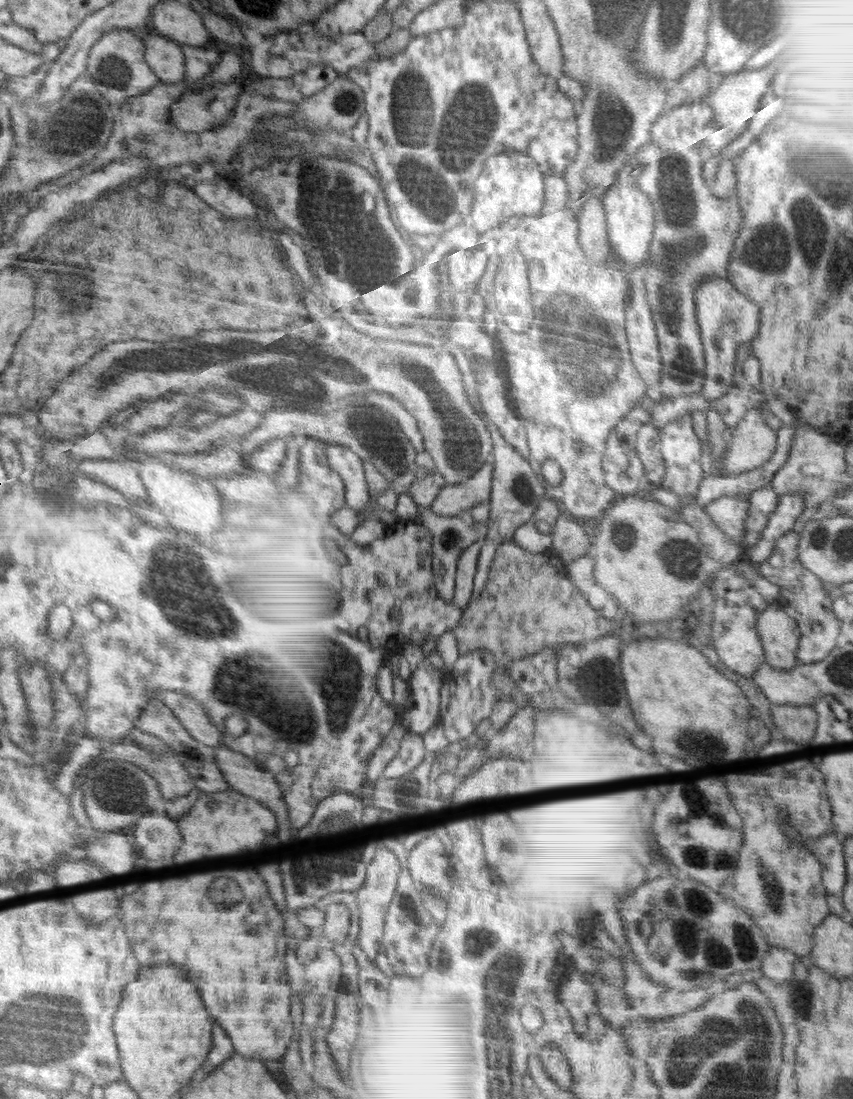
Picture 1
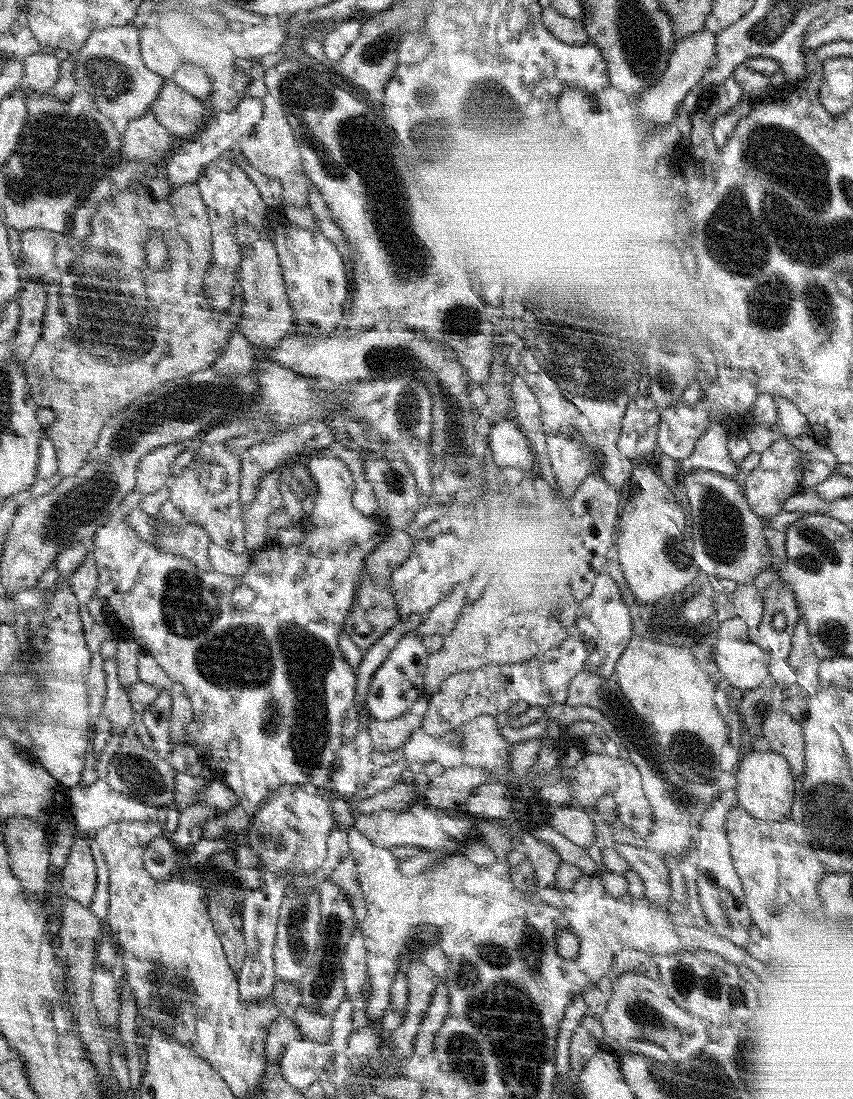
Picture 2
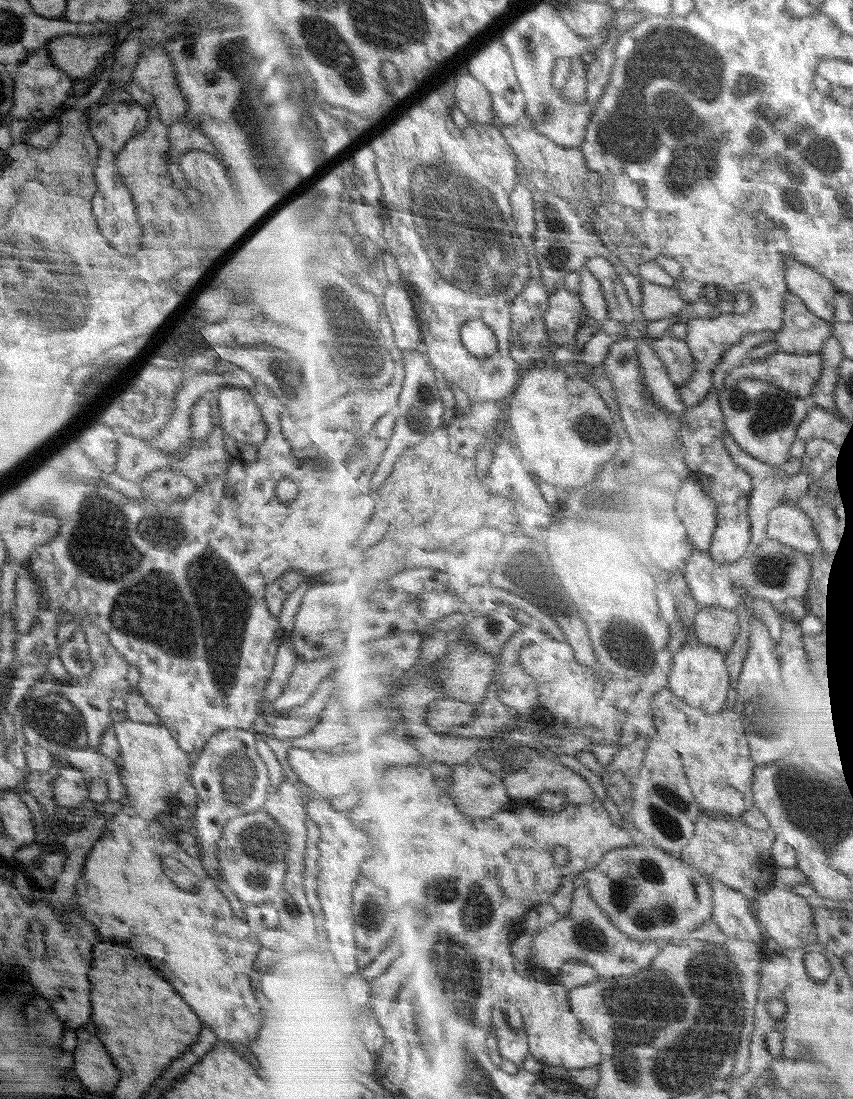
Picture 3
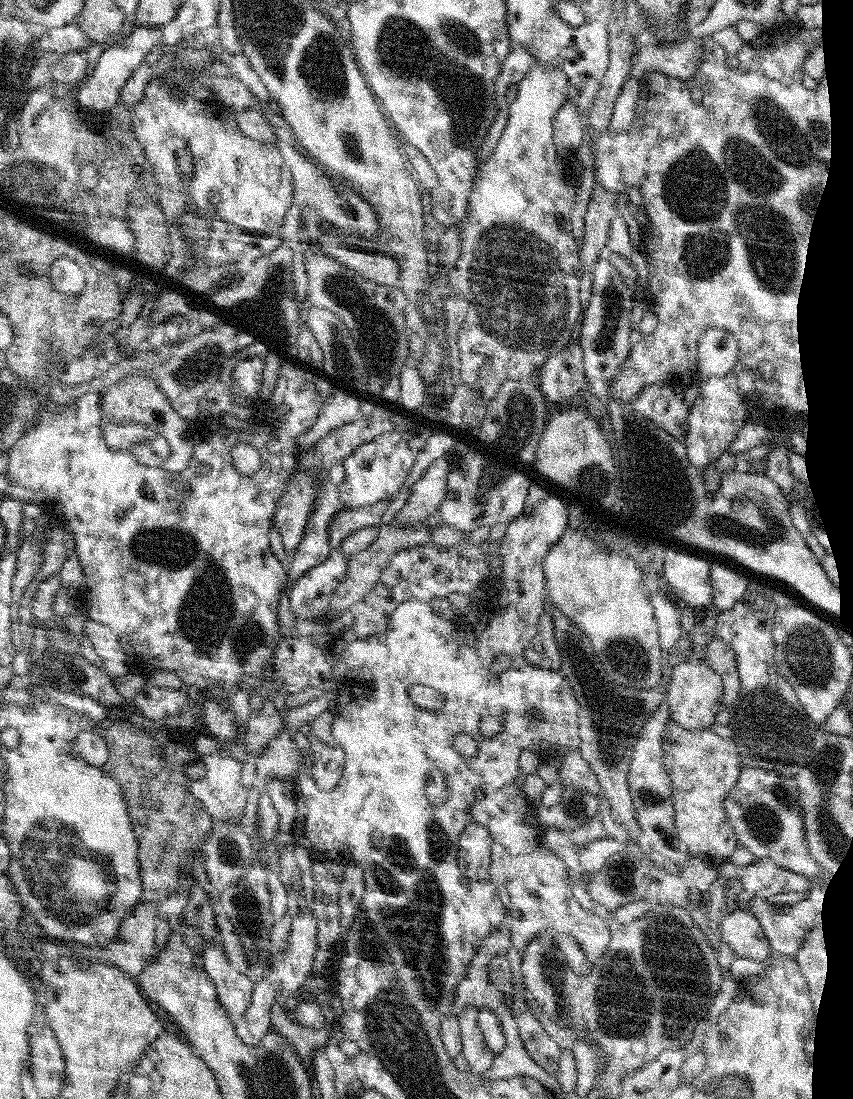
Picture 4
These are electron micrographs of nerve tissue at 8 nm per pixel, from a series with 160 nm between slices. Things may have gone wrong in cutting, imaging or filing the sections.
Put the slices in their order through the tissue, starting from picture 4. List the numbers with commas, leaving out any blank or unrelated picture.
4, 2, 3, 1

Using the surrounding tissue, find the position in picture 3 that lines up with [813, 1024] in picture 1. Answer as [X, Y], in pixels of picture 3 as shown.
[768, 989]

